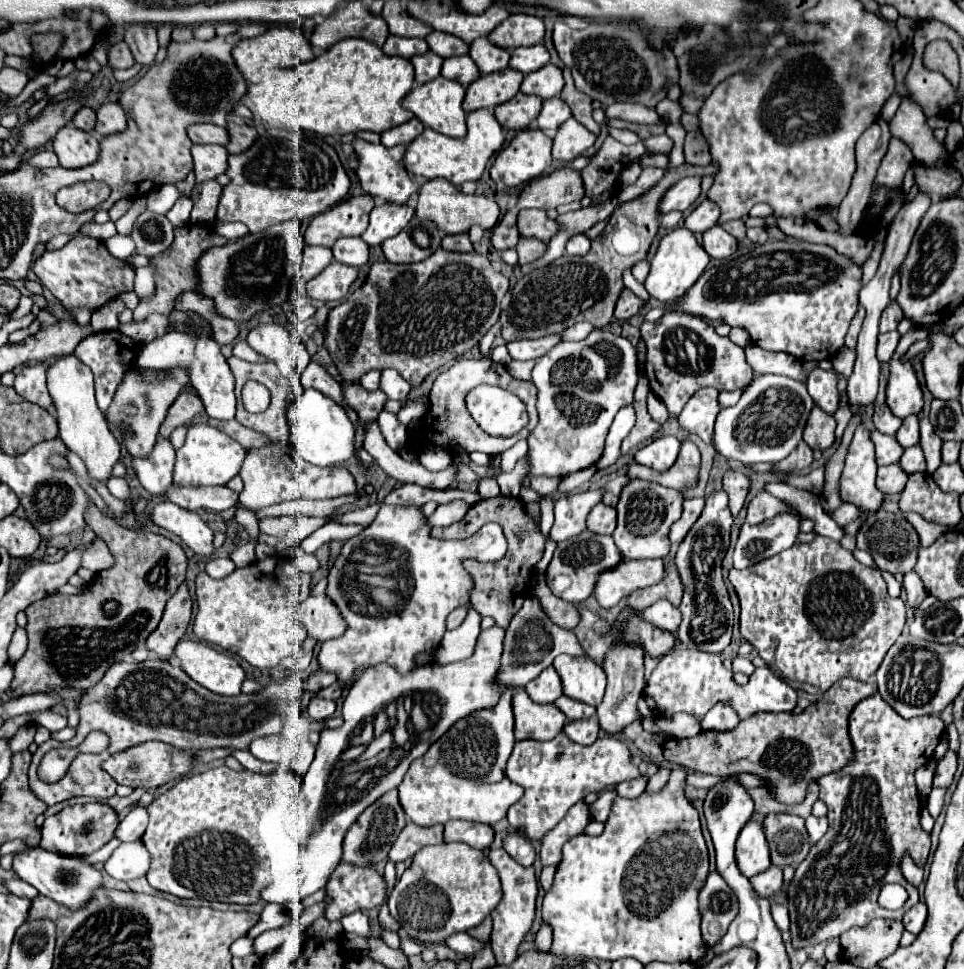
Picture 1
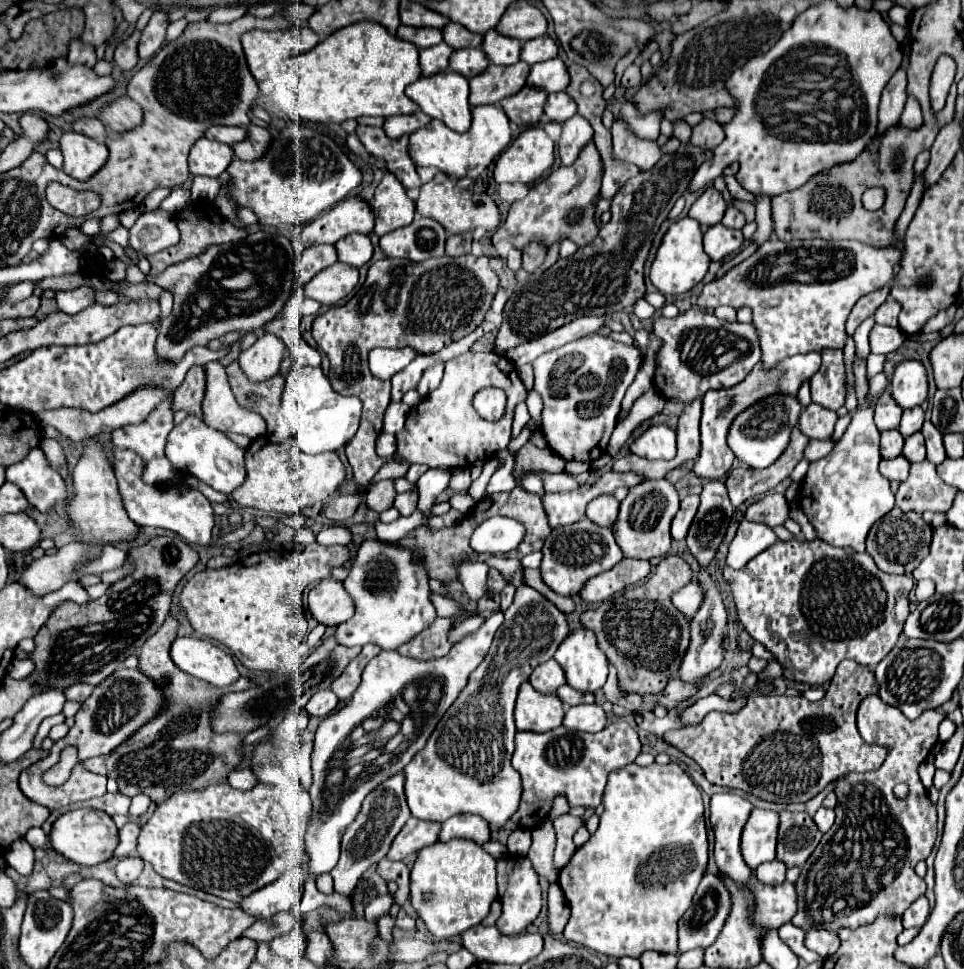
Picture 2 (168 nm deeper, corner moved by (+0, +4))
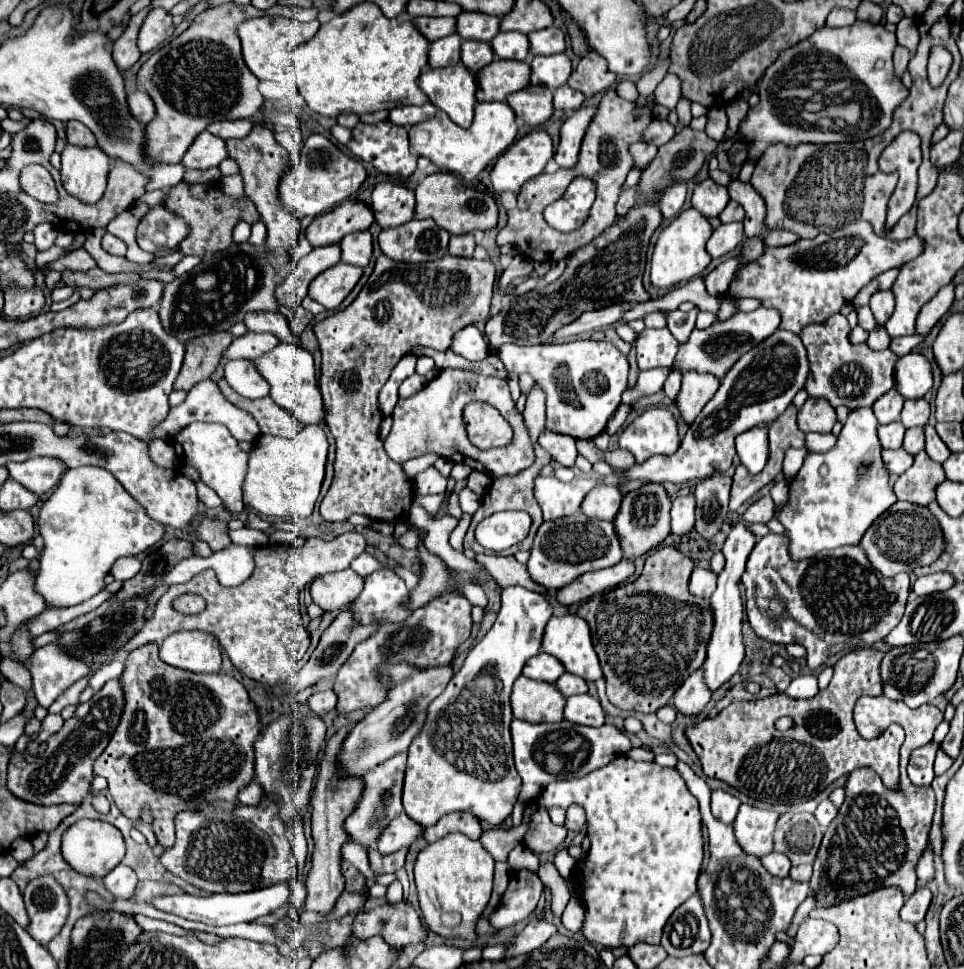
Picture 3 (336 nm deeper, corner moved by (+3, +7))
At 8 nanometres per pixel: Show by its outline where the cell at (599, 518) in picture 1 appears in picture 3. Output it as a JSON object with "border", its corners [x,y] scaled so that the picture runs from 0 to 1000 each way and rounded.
{"border":[[[621,501],[621,505],[613,505],[613,509],[609,509],[609,513],[605,515],[603,527],[613,536],[636,538],[644,523],[644,515],[646,511],[642,509],[640,503]]]}

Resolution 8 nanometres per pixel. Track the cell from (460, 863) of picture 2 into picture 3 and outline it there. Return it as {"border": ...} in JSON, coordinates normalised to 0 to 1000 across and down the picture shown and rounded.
{"border":[[[468,860],[437,876],[430,891],[430,913],[443,959],[462,969],[493,969],[493,953],[509,926],[512,895],[513,889],[505,876],[478,860]]]}

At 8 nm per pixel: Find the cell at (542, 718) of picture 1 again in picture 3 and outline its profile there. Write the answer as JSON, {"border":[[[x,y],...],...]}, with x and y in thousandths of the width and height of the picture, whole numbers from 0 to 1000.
{"border":[[[536,699],[530,715],[532,740],[547,746],[578,746],[584,742],[586,719],[576,707]]]}

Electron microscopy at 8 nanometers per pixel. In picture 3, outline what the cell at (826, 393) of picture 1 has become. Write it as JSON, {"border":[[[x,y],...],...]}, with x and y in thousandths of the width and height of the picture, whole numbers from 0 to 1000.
{"border":[[[868,323],[866,327],[860,327],[858,333],[854,335],[839,335],[837,340],[833,340],[831,344],[831,352],[837,360],[837,366],[839,366],[839,373],[841,373],[841,385],[837,389],[837,395],[835,395],[835,404],[839,406],[839,410],[854,410],[858,412],[864,420],[868,418],[879,418],[881,422],[887,422],[887,420],[895,420],[895,418],[906,418],[916,406],[920,406],[928,393],[924,395],[924,381],[928,379],[928,373],[930,368],[924,364],[924,360],[918,360],[918,362],[904,362],[897,354],[895,356],[883,356],[879,346],[881,346],[881,335],[879,335],[879,329]]]}

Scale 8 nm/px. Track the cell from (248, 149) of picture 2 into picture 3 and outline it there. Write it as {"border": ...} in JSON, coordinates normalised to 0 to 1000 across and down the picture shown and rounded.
{"border":[[[265,129],[260,133],[260,137],[256,141],[252,141],[252,143],[235,143],[233,148],[235,148],[238,162],[244,164],[248,174],[250,174],[256,203],[260,203],[260,207],[265,209],[273,230],[277,232],[277,257],[279,259],[287,259],[289,255],[304,257],[308,253],[310,228],[306,226],[304,220],[294,216],[294,212],[287,205],[287,189],[289,189],[291,181],[296,179],[296,172],[298,172],[298,166],[300,166],[300,158],[296,156],[296,152],[291,152],[285,146],[283,135],[279,135],[273,129]]]}

